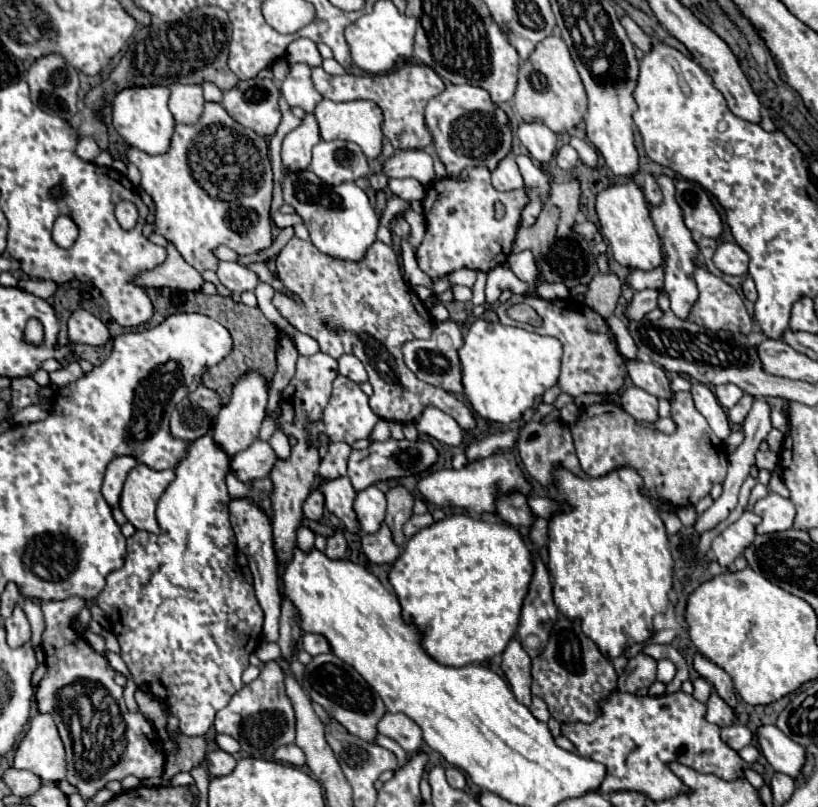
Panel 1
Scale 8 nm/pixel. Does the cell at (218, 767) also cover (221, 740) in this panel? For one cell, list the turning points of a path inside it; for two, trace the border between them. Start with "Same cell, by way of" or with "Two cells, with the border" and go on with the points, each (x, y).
Two cells, with the border (218, 748), (221, 751), (225, 751), (225, 753), (237, 755)

